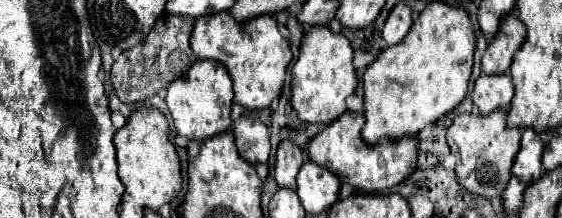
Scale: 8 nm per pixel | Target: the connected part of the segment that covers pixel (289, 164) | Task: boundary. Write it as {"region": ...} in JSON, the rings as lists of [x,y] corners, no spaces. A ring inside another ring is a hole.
{"region":[[[282,141],[278,145],[276,165],[274,165],[274,177],[278,187],[296,189],[296,173],[302,167],[302,163],[304,163],[302,149],[292,141]]]}

